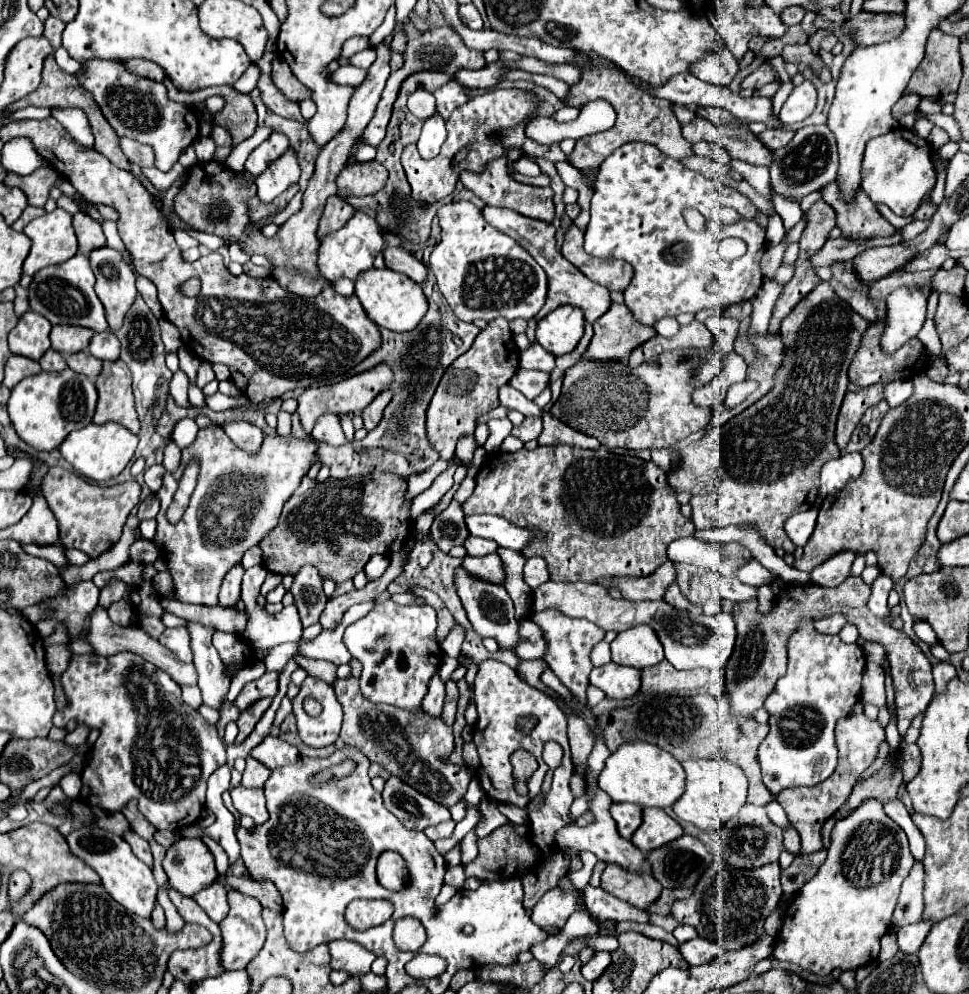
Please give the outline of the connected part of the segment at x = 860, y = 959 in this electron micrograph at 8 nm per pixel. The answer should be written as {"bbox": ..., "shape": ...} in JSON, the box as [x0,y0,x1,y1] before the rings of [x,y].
{"bbox":[771,803,913,975],"shape":[[[865,803],[853,815],[837,821],[827,861],[787,907],[771,959],[795,963],[817,975],[829,975],[833,969],[857,969],[875,961],[879,939],[891,927],[901,883],[913,863],[907,835],[885,815],[881,803]]]}

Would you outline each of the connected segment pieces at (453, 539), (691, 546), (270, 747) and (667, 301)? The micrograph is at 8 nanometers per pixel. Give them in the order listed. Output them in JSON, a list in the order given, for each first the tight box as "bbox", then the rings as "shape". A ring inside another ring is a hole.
[{"bbox":[431,503,469,553],"shape":[[[451,503],[439,517],[435,517],[431,525],[431,539],[443,553],[447,553],[455,545],[463,545],[467,535],[469,531],[465,527],[459,503]]]},{"bbox":[667,537,737,577],"shape":[[[685,537],[669,545],[667,557],[671,563],[703,563],[713,571],[725,571],[725,575],[733,577],[737,567],[729,567],[729,563],[721,559],[721,551],[717,551],[717,547],[717,543],[703,543],[695,537]]]},{"bbox":[251,735,299,769],"shape":[[[267,735],[253,751],[251,757],[257,759],[259,763],[263,763],[269,769],[277,769],[283,765],[289,765],[293,761],[297,761],[299,751],[295,745],[289,745],[285,741],[281,741],[279,737],[271,737]]]},{"bbox":[585,143,765,325],"shape":[[[627,143],[611,153],[599,171],[597,191],[593,193],[591,221],[585,231],[585,251],[595,257],[615,257],[625,259],[633,265],[635,275],[631,287],[623,291],[625,307],[631,311],[633,319],[641,325],[653,325],[663,317],[677,317],[679,313],[697,313],[711,307],[729,307],[741,301],[749,301],[761,287],[763,275],[759,261],[765,253],[765,229],[755,221],[757,207],[739,191],[721,185],[715,179],[707,179],[697,171],[683,167],[677,159],[671,159],[657,151],[649,143]],[[695,207],[705,217],[705,231],[691,231],[683,219],[683,209]],[[719,207],[733,207],[741,219],[737,223],[725,225],[715,219]],[[725,237],[739,237],[747,245],[747,253],[735,261],[723,261],[717,253],[717,245]],[[719,283],[717,293],[709,293],[709,285]]]}]

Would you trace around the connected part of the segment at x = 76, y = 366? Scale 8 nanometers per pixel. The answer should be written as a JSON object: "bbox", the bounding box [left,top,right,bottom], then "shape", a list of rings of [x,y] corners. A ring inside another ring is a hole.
{"bbox":[67,351,103,379],"shape":[[[79,351],[79,353],[73,353],[67,357],[67,365],[75,371],[75,373],[83,373],[87,375],[89,379],[97,379],[97,375],[101,373],[101,365],[103,361],[93,357],[91,353],[87,351]]]}

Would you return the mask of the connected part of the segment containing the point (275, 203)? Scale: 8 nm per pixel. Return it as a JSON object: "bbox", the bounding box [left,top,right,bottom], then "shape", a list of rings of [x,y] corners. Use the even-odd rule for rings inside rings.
{"bbox":[247,183,299,221],"shape":[[[293,183],[287,191],[283,191],[279,197],[275,197],[271,203],[263,203],[263,201],[259,201],[257,195],[253,195],[253,197],[247,201],[249,219],[251,219],[251,221],[259,221],[259,219],[263,219],[265,215],[277,213],[279,209],[283,209],[283,207],[289,203],[289,199],[293,197],[293,193],[297,193],[297,189],[299,189],[299,185]]]}

